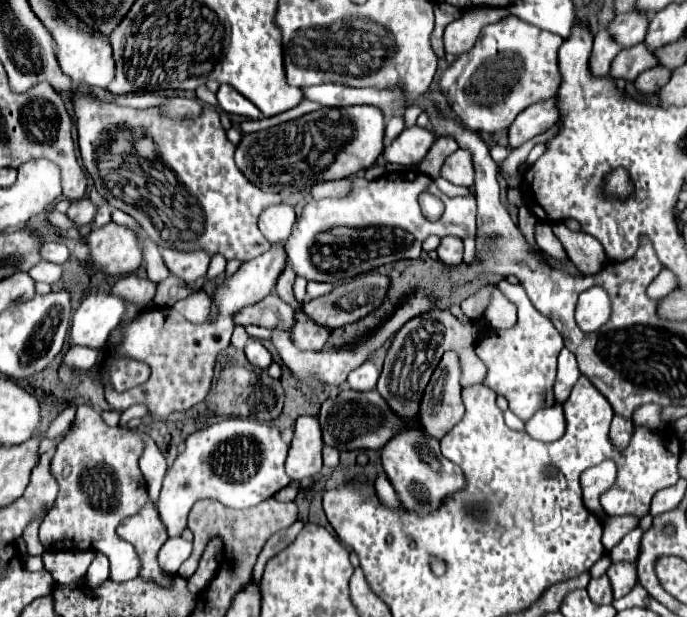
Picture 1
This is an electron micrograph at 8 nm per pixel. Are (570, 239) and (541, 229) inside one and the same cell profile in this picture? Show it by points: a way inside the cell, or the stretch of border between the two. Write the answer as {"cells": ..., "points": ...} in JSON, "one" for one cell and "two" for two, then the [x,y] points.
{"cells":"two","points":[[552,224],[553,233],[555,234],[555,237],[559,239],[560,244],[562,244],[563,249],[566,251],[566,256],[568,257],[568,260]]}

